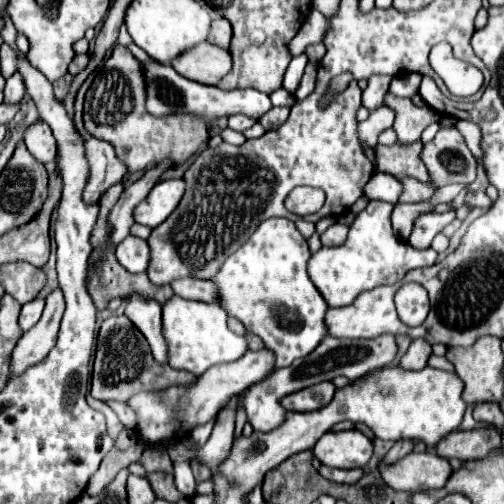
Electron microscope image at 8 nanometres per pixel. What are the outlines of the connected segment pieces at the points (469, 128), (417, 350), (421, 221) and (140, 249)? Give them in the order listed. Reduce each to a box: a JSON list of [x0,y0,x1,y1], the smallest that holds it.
[[456,120,482,162],[400,338,432,370],[410,212,454,250],[116,236,150,272]]

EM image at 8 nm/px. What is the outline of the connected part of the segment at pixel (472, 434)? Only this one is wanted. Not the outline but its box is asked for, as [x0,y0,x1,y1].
[436,428,502,460]

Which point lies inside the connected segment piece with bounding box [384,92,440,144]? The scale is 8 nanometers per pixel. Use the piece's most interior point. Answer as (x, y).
(410, 120)

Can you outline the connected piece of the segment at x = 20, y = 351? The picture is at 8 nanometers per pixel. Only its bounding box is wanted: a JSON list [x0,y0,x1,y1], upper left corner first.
[12,288,64,376]

